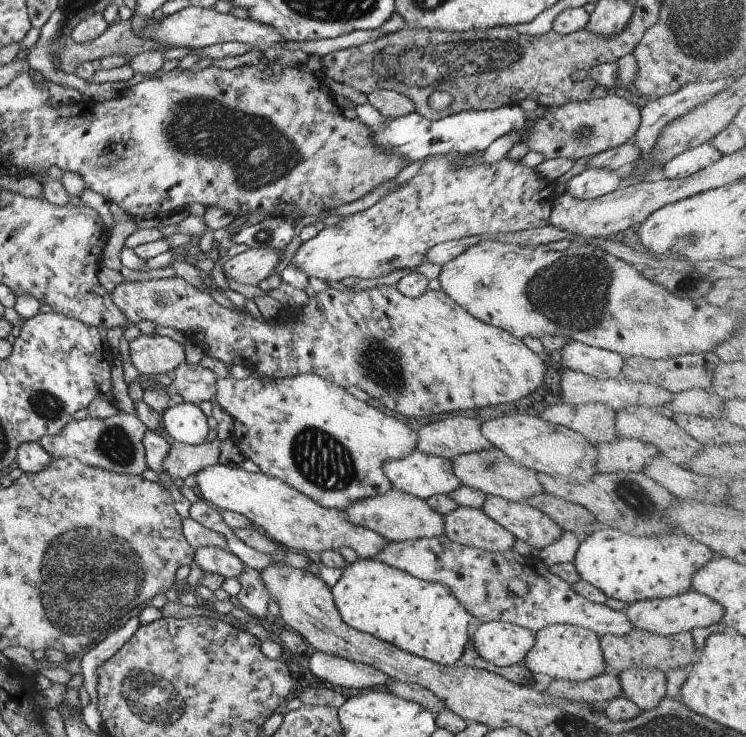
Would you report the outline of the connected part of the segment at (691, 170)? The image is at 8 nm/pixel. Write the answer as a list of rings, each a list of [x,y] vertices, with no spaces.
[[[710,141],[697,148],[686,150],[664,165],[664,178],[673,180],[691,176],[722,158],[718,148],[714,148]]]

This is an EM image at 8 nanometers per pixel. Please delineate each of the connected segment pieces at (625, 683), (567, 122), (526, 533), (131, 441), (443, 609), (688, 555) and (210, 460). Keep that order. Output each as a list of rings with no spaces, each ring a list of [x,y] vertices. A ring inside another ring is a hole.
[[[631,669],[619,675],[623,696],[632,700],[642,712],[656,708],[667,693],[667,674],[662,670]]]
[[[628,94],[624,97],[608,96],[600,98],[594,96],[588,101],[568,102],[564,106],[558,106],[555,109],[547,109],[544,117],[539,119],[532,126],[525,126],[523,128],[521,143],[528,146],[529,151],[541,152],[544,159],[553,158],[572,158],[577,161],[584,156],[594,157],[600,152],[617,148],[622,144],[626,144],[633,139],[634,134],[638,131],[641,124],[640,110],[630,102]]]
[[[487,495],[481,510],[508,530],[515,539],[533,546],[535,551],[559,540],[564,532],[554,520],[525,502],[511,502]]]
[[[120,411],[111,418],[72,419],[54,436],[42,436],[38,442],[53,459],[70,457],[92,468],[104,468],[114,474],[142,476],[147,470],[146,450],[142,440],[148,428],[138,416]]]
[[[357,559],[344,568],[344,574],[331,588],[332,596],[340,616],[348,626],[384,640],[400,650],[445,666],[457,665],[464,655],[470,640],[468,628],[474,620],[460,604],[450,588],[438,582],[428,582],[408,572],[396,569],[384,562],[372,559]]]
[[[599,526],[579,542],[573,564],[581,580],[628,606],[640,600],[681,596],[689,592],[694,572],[711,562],[712,553],[708,546],[683,534],[634,536]]]
[[[220,440],[205,441],[202,445],[172,442],[170,452],[163,460],[163,472],[174,482],[196,475],[196,472],[219,463],[220,443]]]

